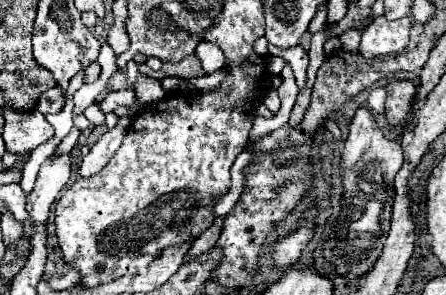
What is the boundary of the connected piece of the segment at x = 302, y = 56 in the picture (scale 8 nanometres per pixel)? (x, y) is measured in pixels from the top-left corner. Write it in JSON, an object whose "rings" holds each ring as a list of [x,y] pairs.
{"rings":[[[269,43],[268,53],[274,54],[274,56],[282,56],[282,58],[292,66],[298,86],[304,88],[304,84],[306,84],[306,68],[308,68],[308,52],[306,52],[302,46],[300,46],[300,48],[282,50]]]}

